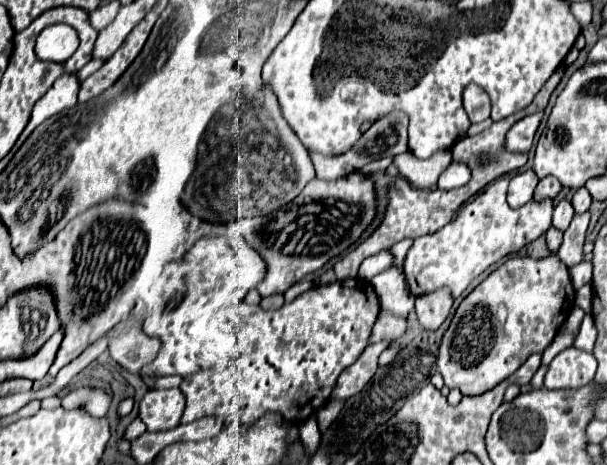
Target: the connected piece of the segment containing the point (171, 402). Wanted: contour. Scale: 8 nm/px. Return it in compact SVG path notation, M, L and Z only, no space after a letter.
M150 389L140 401L140 419L147 431L174 429L184 413L184 395L180 389Z

